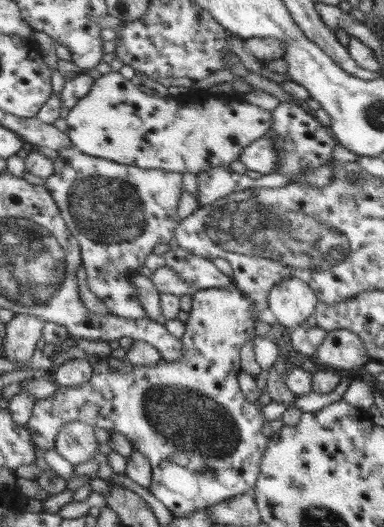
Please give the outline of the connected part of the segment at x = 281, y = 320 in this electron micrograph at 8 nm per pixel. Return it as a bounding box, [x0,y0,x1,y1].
[267,278,318,332]

